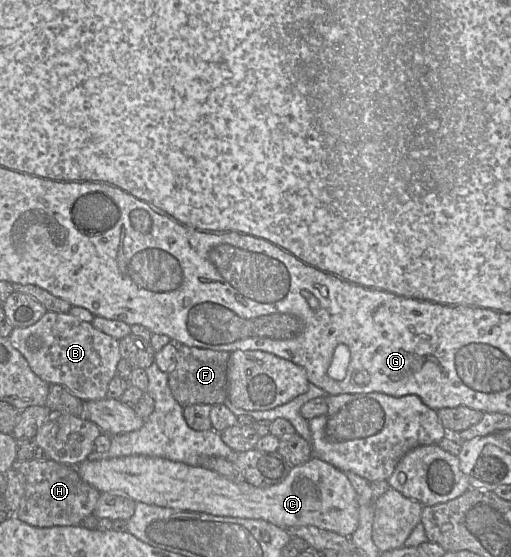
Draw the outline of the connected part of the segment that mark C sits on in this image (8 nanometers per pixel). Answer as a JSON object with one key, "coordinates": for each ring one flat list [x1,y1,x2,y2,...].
{"coordinates":[[142,455,86,459,75,467,79,476,100,493,121,493,135,502,150,505,263,519,283,529,312,525,343,536,351,536,359,523,358,497,348,477,318,457,293,466,283,481,267,487,256,487,246,481,232,482,203,466]]}

